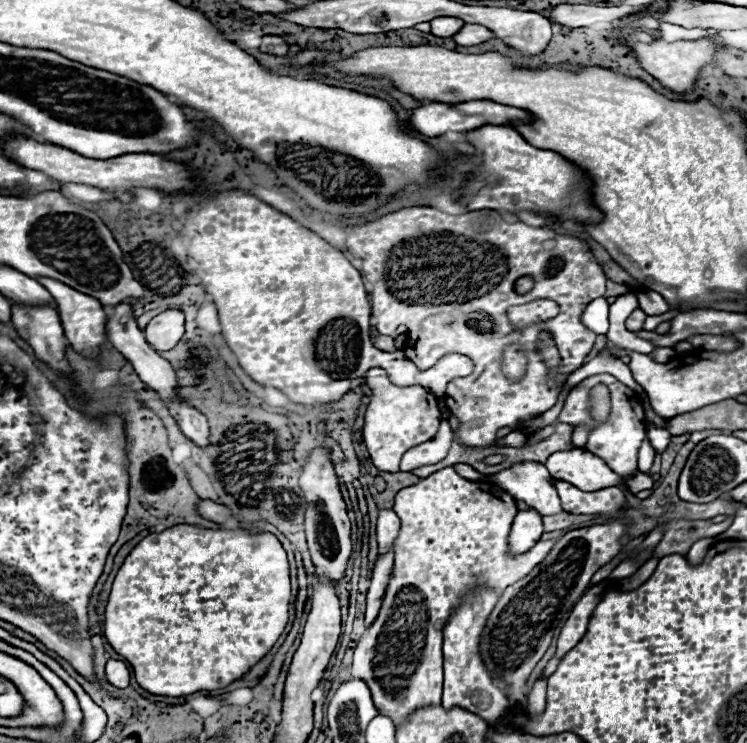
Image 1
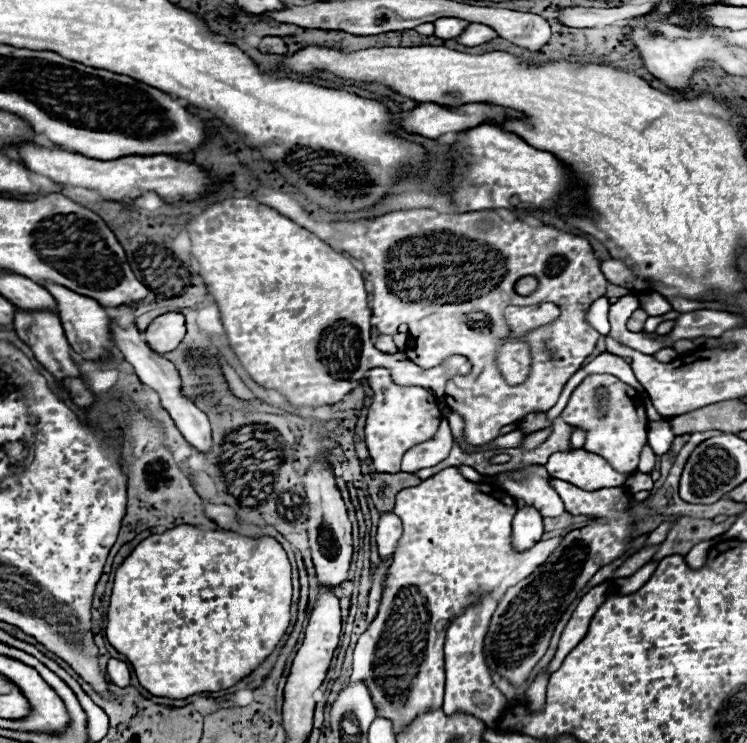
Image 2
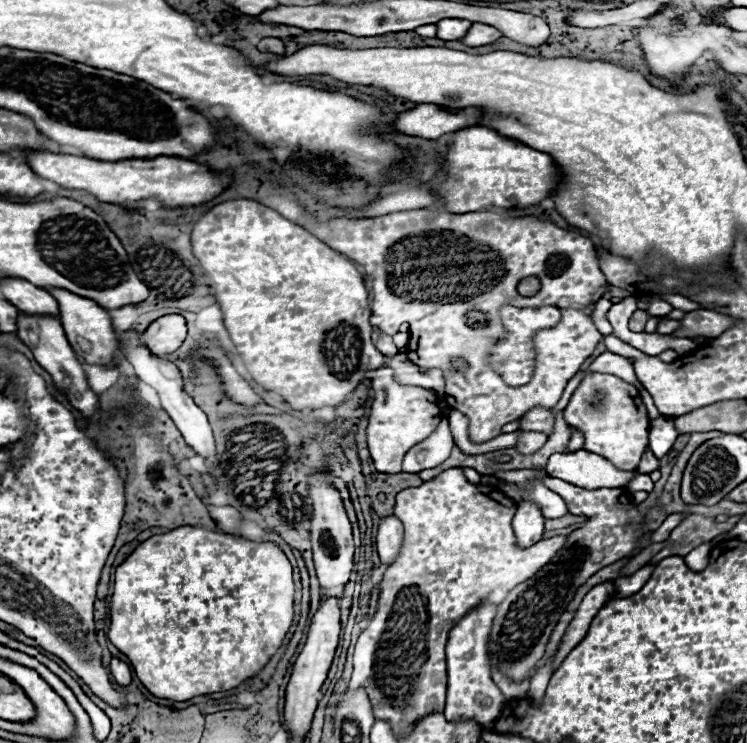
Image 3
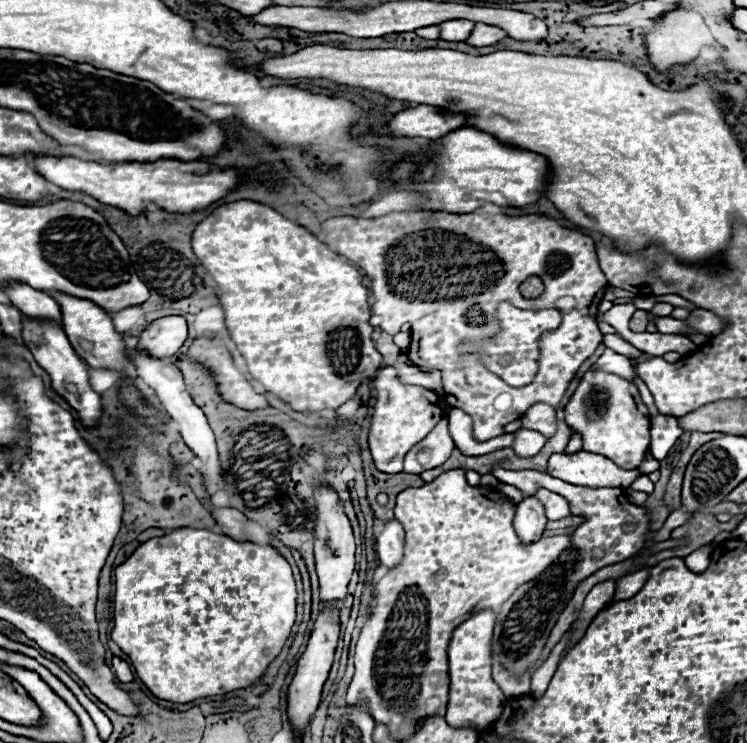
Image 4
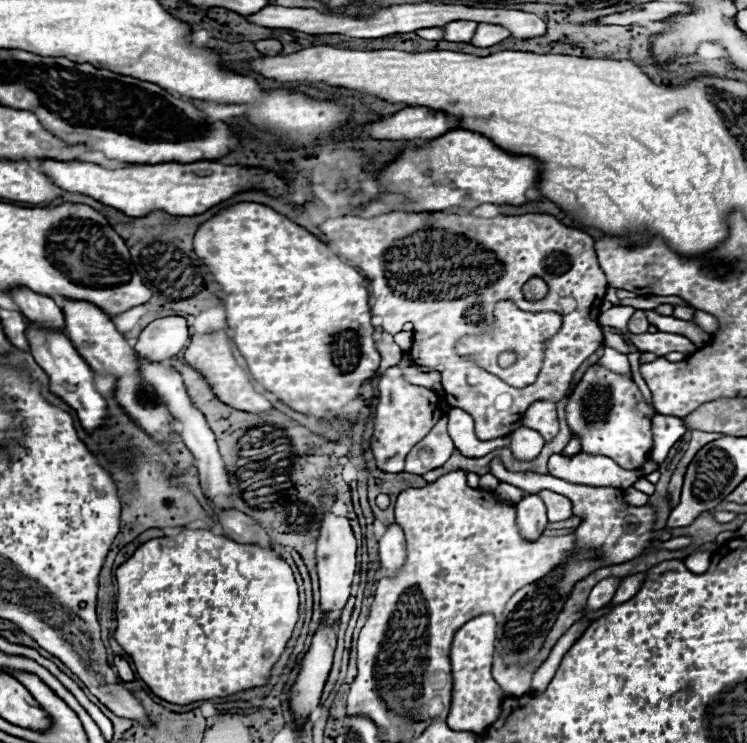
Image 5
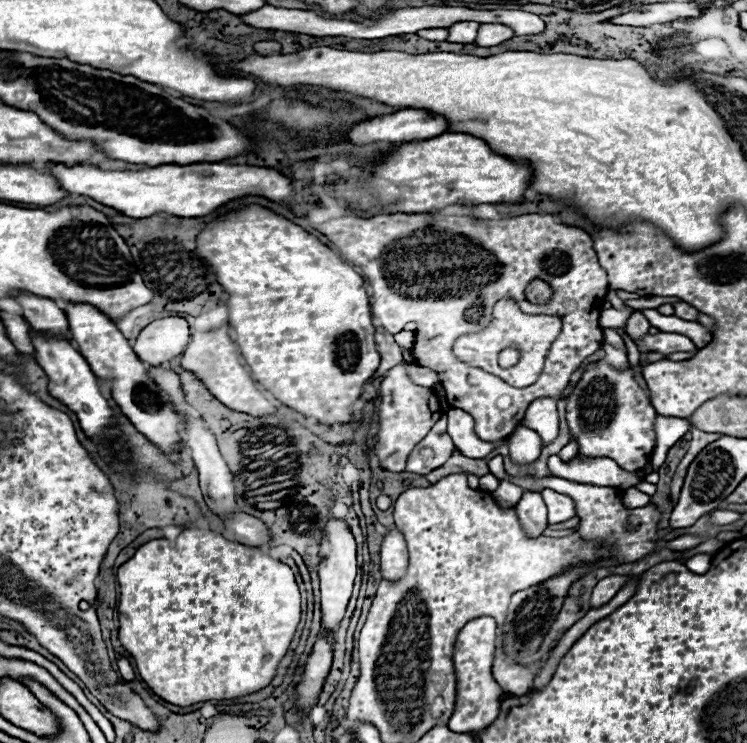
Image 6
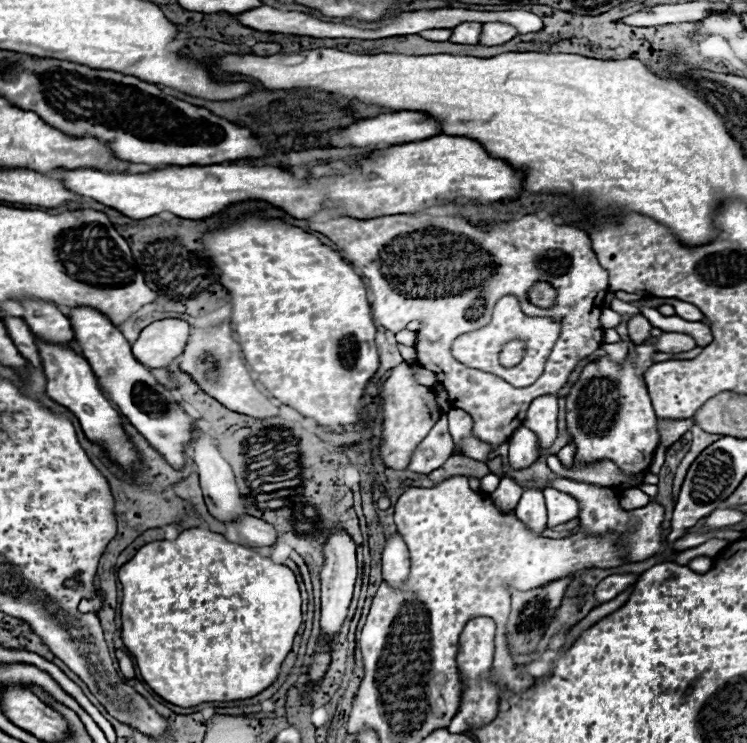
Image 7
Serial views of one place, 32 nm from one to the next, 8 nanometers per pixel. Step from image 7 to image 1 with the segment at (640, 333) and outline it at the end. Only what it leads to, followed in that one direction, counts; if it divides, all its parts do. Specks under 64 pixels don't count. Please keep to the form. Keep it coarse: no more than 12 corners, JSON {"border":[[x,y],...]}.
{"border":[[640,308],[628,316],[626,328],[642,330],[646,314]]}

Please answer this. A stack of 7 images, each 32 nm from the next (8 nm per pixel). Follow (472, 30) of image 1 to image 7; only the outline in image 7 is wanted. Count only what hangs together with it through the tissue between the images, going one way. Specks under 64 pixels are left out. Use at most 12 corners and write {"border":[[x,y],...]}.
{"border":[[504,22],[482,26],[482,46],[500,46],[518,34]]}

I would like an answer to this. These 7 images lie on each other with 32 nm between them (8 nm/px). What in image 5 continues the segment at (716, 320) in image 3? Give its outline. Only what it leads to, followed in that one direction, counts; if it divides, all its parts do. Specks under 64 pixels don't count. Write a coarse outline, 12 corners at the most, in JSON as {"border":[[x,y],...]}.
{"border":[[700,310],[692,322],[704,328],[708,334],[718,330],[718,322],[712,314]]}

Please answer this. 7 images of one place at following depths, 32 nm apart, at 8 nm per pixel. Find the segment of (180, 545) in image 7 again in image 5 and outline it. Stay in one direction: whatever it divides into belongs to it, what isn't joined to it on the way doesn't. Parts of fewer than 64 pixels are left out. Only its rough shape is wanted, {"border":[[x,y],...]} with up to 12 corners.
{"border":[[210,530],[116,570],[118,628],[172,704],[266,686],[298,622],[270,550]]}

